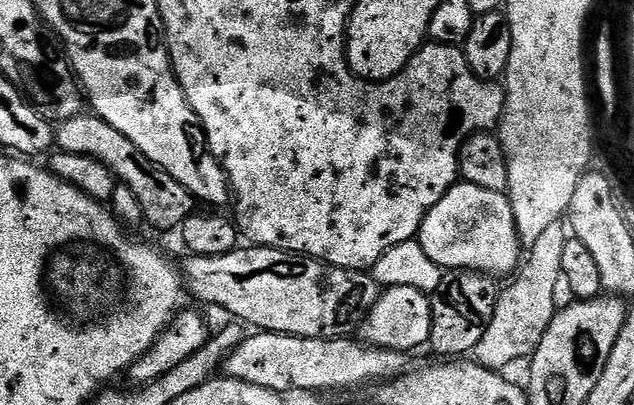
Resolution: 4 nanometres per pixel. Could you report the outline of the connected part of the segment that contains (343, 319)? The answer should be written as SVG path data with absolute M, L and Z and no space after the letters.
M240 245L235 251L228 251L225 255L193 255L187 256L184 267L182 263L182 278L184 286L200 303L213 303L216 307L221 307L224 311L229 311L233 315L233 320L255 329L257 332L273 331L283 335L293 335L294 337L306 337L307 339L342 339L359 332L364 326L364 318L374 309L382 290L379 283L374 282L368 271L348 271L344 267L335 267L329 263L323 263L320 259L309 259L306 255L294 255L290 251L279 251L273 247L257 247L255 245Z

